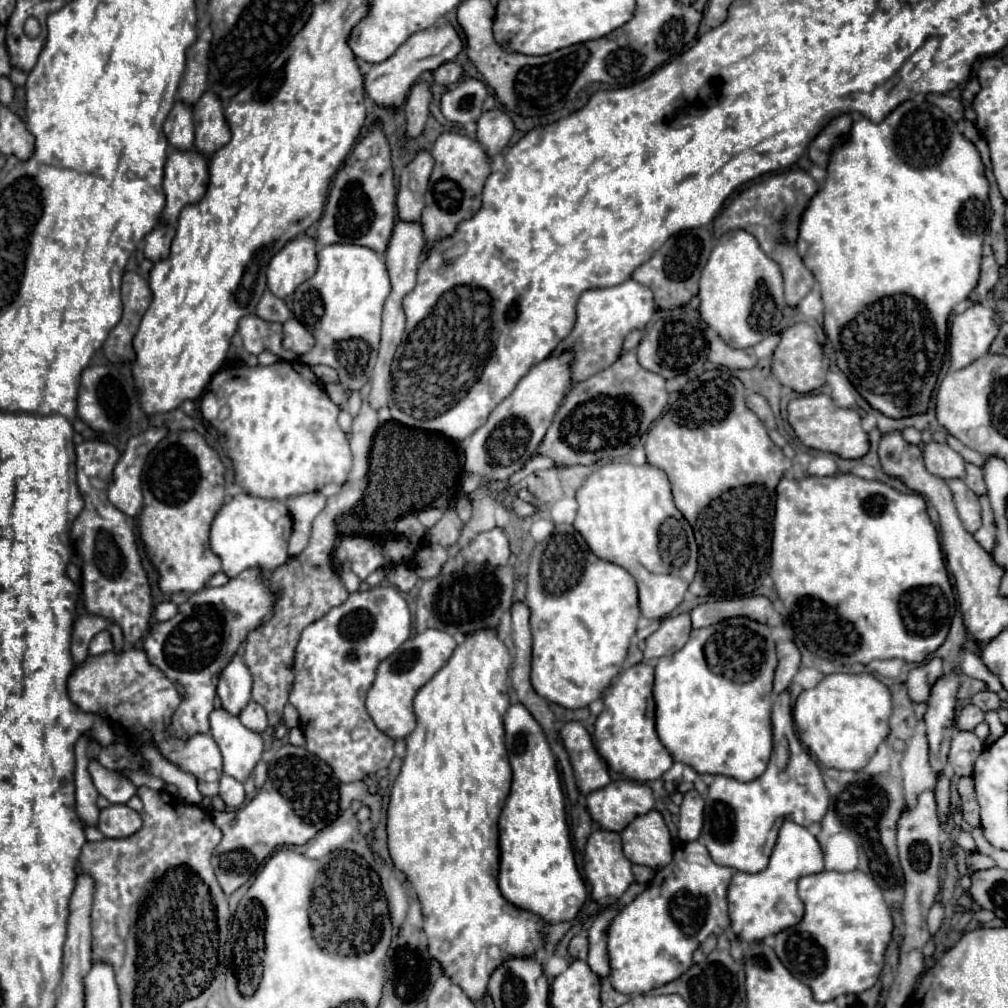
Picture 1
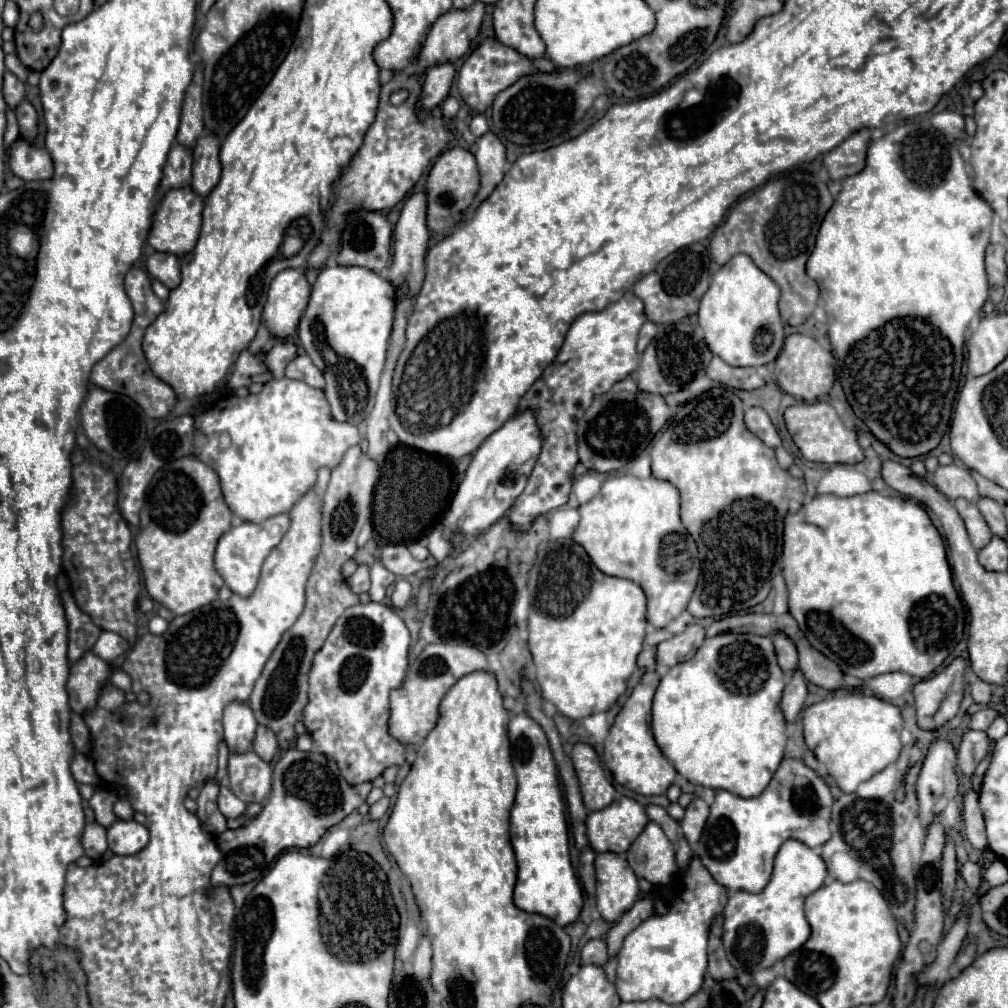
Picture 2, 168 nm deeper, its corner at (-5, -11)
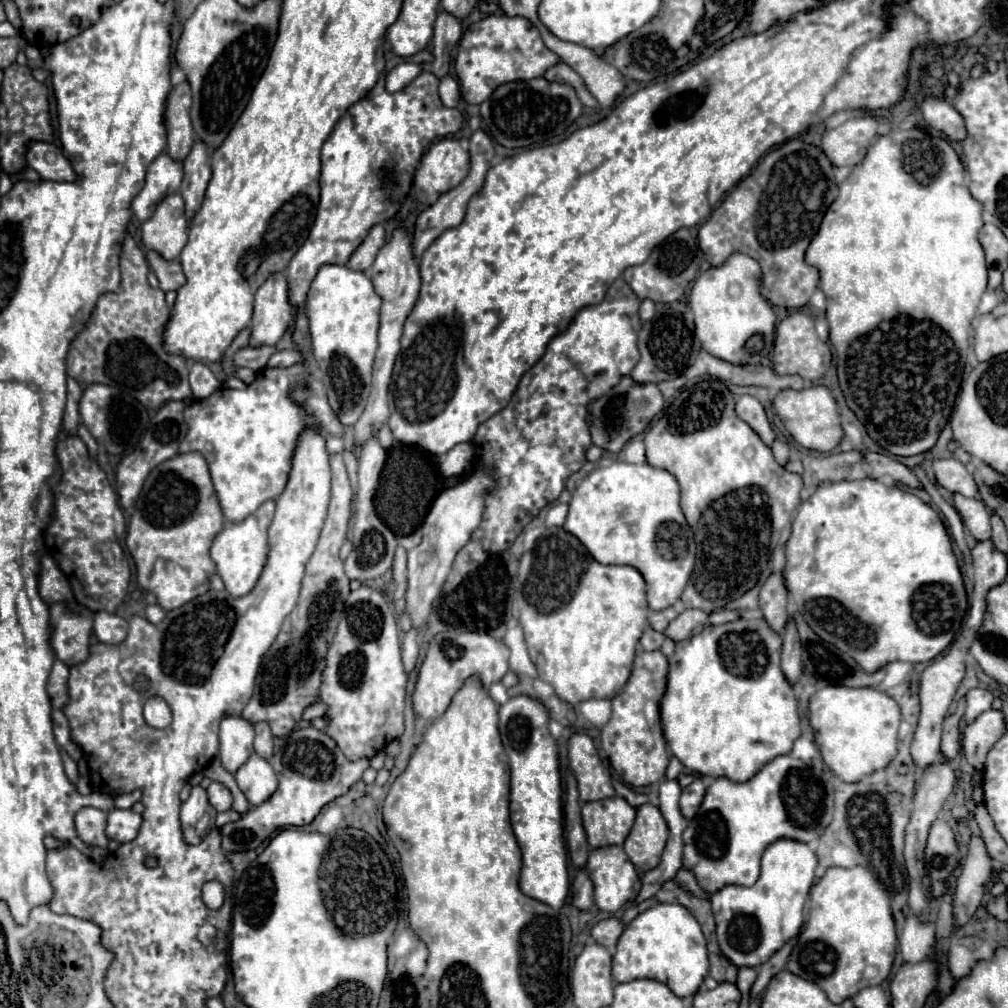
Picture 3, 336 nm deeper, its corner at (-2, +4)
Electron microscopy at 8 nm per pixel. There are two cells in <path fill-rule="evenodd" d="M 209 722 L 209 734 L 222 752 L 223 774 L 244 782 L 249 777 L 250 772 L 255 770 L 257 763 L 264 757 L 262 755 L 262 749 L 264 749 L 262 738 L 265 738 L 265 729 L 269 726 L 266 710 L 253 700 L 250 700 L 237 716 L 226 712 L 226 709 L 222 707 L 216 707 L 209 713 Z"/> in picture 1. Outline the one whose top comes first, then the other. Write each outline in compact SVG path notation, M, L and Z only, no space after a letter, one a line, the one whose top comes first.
M250 700L237 717L247 729L252 729L252 731L261 735L264 735L265 729L269 726L266 710L257 701Z
M216 707L209 713L210 731L223 757L223 774L244 782L262 760L264 735L247 729L239 717Z

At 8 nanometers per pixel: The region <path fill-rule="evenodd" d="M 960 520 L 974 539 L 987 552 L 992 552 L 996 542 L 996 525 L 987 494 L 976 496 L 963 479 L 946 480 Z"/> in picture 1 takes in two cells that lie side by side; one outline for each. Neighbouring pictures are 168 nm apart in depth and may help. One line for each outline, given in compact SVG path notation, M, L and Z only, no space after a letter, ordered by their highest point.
M952 478L946 480L953 495L953 501L960 520L969 533L976 533L982 525L981 506L979 496L971 492L963 479Z
M987 494L979 495L979 502L981 506L982 525L976 533L973 533L973 536L977 543L982 546L982 549L992 552L996 542L994 514Z

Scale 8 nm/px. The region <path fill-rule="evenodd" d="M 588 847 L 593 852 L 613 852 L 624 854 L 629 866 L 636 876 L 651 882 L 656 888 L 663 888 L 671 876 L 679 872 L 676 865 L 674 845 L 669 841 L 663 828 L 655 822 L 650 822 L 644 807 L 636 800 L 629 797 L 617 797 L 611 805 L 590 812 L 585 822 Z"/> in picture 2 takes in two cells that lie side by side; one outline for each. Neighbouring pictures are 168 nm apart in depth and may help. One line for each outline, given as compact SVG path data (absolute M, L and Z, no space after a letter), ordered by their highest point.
M617 797L611 805L588 813L585 822L588 847L596 854L613 852L614 854L626 855L634 840L639 837L649 821L644 807L639 802L631 797Z
M655 822L645 825L639 837L634 840L627 861L636 876L651 882L656 888L663 888L671 876L679 872L676 865L674 845L669 841L663 828Z

